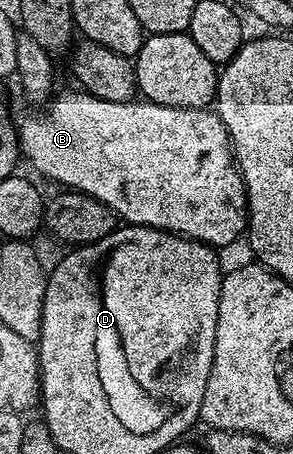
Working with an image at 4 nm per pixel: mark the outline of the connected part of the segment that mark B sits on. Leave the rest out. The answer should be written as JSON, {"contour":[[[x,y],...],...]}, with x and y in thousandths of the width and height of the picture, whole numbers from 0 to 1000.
{"contour":[[[266,203],[191,211],[171,225],[174,240],[61,269],[75,344],[140,388],[205,399],[232,419],[328,434],[437,496],[560,504],[570,513],[696,531],[724,544],[788,540],[833,520],[843,416],[802,361],[788,302],[744,249],[717,238],[594,240],[526,231],[498,218],[362,225],[304,203]]]}

